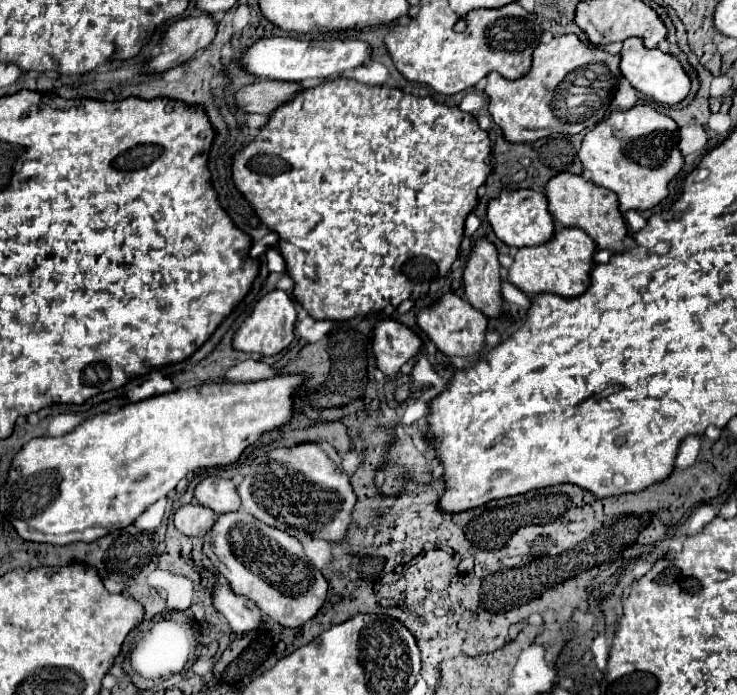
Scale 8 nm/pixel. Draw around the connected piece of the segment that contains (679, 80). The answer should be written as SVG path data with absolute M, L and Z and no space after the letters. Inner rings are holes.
M628 37L628 41L624 41L624 45L622 45L620 57L622 57L620 69L636 91L640 91L648 97L654 97L666 105L676 105L688 95L690 79L672 55L662 53L658 49L646 49L638 37Z

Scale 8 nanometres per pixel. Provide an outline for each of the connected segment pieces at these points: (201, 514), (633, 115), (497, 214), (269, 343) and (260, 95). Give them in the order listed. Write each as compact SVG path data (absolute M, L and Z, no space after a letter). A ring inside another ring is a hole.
M198 503L182 505L174 513L174 527L188 537L204 537L212 529L214 521L216 515L212 513L212 509L206 509Z
M650 105L612 111L586 133L578 157L584 169L590 171L592 183L618 195L618 209L622 213L630 209L644 211L656 207L668 195L670 179L684 165L684 157L678 149L678 125Z
M504 189L498 197L488 203L488 221L500 241L512 247L530 247L542 245L554 235L554 219L548 213L548 201L544 193L532 189Z
M274 289L266 293L252 309L252 313L244 319L240 329L232 337L232 347L244 353L260 353L260 355L276 355L286 349L294 339L294 323L296 323L296 309L288 293Z
M262 79L258 83L242 87L236 95L236 107L244 113L264 113L270 115L278 105L290 101L302 87L298 83L282 83Z

